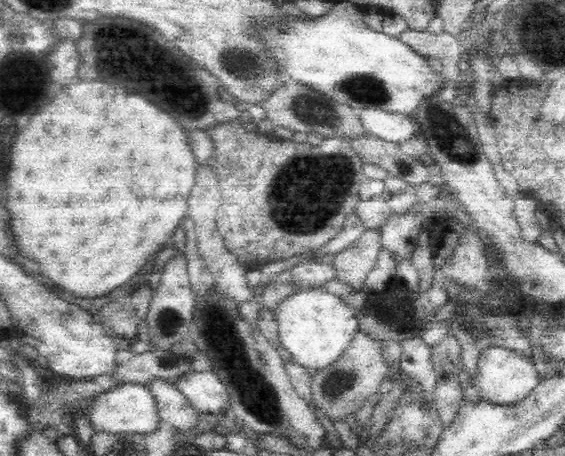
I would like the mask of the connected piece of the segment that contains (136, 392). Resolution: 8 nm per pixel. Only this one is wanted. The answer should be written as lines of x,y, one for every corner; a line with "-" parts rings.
122,383
110,392
97,396
97,405
91,412
91,418
95,422
98,431
108,433
136,433
152,434
160,428
162,422
159,398
156,398
155,390
151,385
142,383

